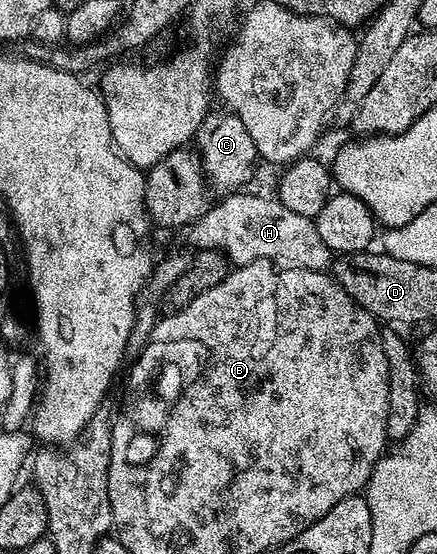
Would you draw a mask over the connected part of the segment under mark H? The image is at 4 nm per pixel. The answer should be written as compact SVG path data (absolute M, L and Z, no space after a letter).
M236 192L218 199L219 203L212 205L192 222L189 227L191 242L196 251L220 250L228 263L235 266L244 266L253 260L265 260L275 263L280 268L297 268L298 270L326 271L333 261L333 251L321 240L321 236L315 227L314 218L297 216L297 212L289 212L285 204L279 202L278 197L262 198L259 194L247 194L248 192Z

